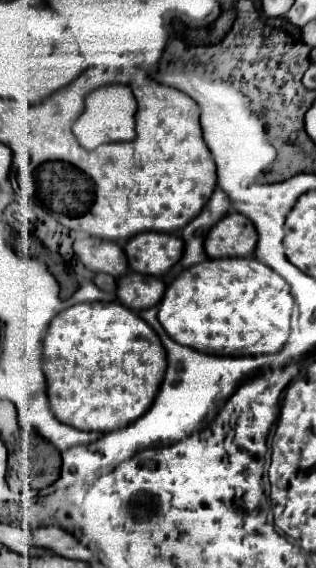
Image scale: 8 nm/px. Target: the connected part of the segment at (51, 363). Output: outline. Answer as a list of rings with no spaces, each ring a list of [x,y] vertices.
[[[77,303],[51,319],[43,337],[43,375],[49,407],[61,423],[79,431],[109,433],[139,419],[155,399],[167,369],[165,349],[155,331],[137,313],[113,303]]]

